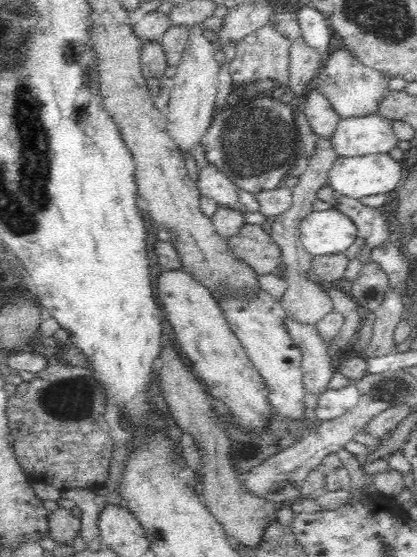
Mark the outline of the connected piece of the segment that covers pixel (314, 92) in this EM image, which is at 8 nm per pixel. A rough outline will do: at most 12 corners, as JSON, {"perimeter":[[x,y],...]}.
{"perimeter":[[310,89],[305,116],[318,139],[331,143],[341,119]]}

